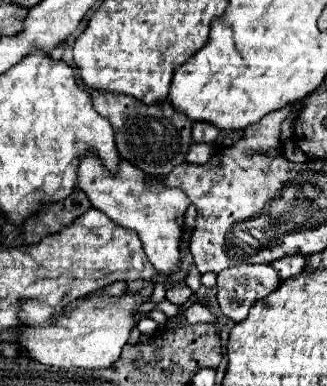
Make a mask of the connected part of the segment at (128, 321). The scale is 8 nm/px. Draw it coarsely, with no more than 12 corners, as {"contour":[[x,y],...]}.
{"contour":[[148,284],[114,302],[78,302],[52,322],[28,300],[20,344],[56,368],[120,358]]}

